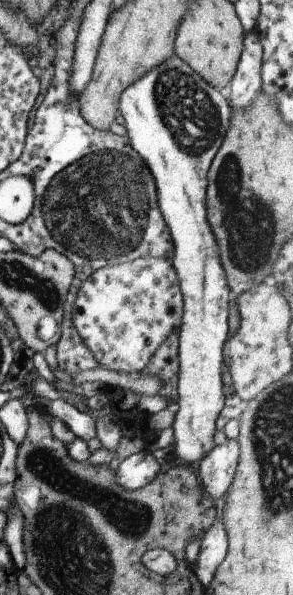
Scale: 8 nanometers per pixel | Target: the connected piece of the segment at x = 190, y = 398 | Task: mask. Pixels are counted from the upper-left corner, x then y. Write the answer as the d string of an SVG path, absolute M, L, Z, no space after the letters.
M173 55L167 61L163 61L161 65L153 67L149 73L141 75L141 79L135 79L121 95L119 95L119 113L123 117L123 127L126 130L126 136L129 140L129 145L131 149L141 157L141 161L145 163L147 169L151 172L151 177L155 181L155 191L157 196L157 209L161 212L161 217L165 220L165 225L169 230L171 241L173 242L173 251L172 257L170 258L170 263L173 265L173 271L177 275L177 283L179 283L179 291L181 291L181 299L183 299L183 313L181 313L181 327L178 331L178 377L177 377L177 393L176 393L176 403L177 410L175 412L174 421L171 426L173 437L173 449L175 449L175 455L185 462L185 465L189 463L197 462L205 457L205 455L216 445L213 443L213 435L215 435L215 420L219 415L219 411L223 407L224 395L222 392L222 376L224 373L221 373L221 365L223 358L223 347L226 343L225 339L227 338L227 313L228 313L228 302L232 293L229 290L227 281L225 279L225 273L223 273L223 267L221 267L221 261L219 261L219 251L217 251L217 241L211 233L211 227L207 225L207 219L205 219L205 192L207 187L207 170L213 159L225 133L227 127L229 127L229 117L231 116L230 107L227 103L227 100L219 94L219 91L213 89L211 85L205 83L203 78L196 74L186 63L183 63L181 59Z

